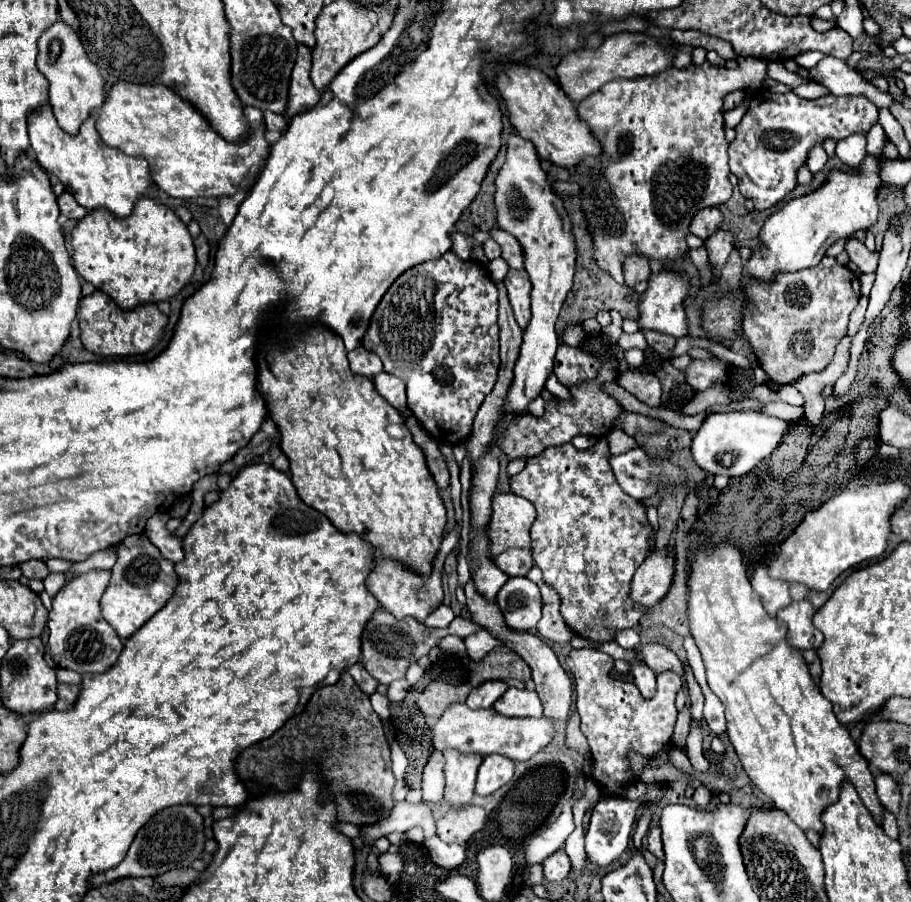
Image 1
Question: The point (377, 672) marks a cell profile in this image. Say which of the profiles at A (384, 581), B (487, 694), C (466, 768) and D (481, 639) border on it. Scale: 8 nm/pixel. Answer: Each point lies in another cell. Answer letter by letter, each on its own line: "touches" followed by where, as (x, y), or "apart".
A: touches (402, 618)
B: apart
C: apart
D: touches (472, 633)

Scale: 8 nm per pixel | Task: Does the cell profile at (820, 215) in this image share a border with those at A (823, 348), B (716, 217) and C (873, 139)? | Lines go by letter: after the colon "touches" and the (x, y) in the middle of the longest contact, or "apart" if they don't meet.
A: touches (785, 271)
B: apart
C: touches (880, 148)

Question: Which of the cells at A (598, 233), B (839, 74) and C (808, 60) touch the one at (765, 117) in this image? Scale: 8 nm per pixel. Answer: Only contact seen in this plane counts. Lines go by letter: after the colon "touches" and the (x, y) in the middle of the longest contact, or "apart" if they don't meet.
A: touches (727, 159)
B: touches (855, 94)
C: apart

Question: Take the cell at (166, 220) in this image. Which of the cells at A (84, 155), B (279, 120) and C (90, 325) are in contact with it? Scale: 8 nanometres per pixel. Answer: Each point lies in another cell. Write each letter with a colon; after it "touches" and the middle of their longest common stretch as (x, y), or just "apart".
A: touches (117, 215)
B: apart
C: touches (118, 305)

